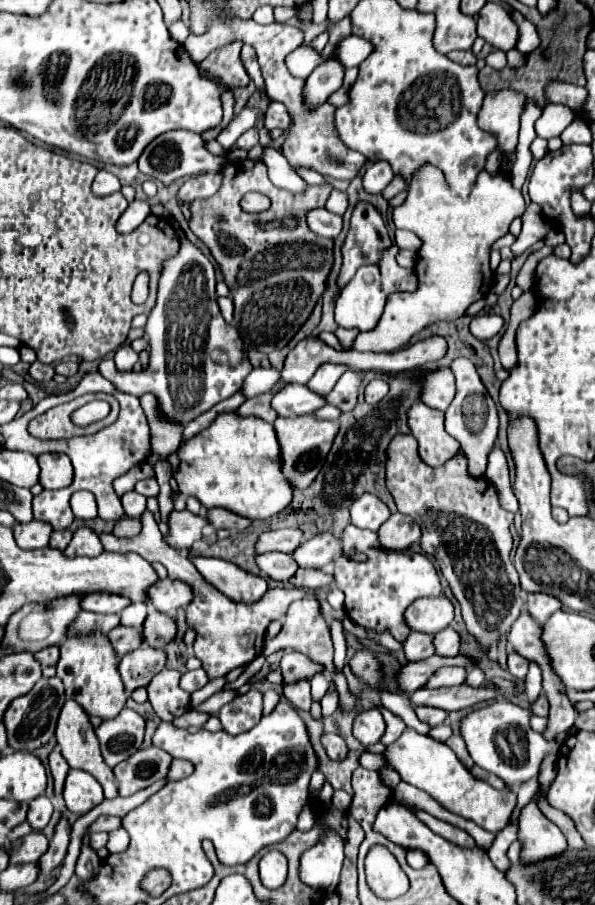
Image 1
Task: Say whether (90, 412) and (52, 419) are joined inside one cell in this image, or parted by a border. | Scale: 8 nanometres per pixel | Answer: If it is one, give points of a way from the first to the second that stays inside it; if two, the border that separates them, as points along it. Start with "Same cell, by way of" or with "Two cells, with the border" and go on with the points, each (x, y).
Two cells, with the border (86, 428), (77, 426), (72, 421), (71, 416), (75, 410), (96, 400), (98, 397)

